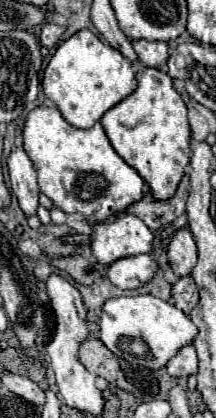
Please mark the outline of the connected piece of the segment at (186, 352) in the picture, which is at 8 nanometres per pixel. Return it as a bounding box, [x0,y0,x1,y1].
[167,344,197,378]

